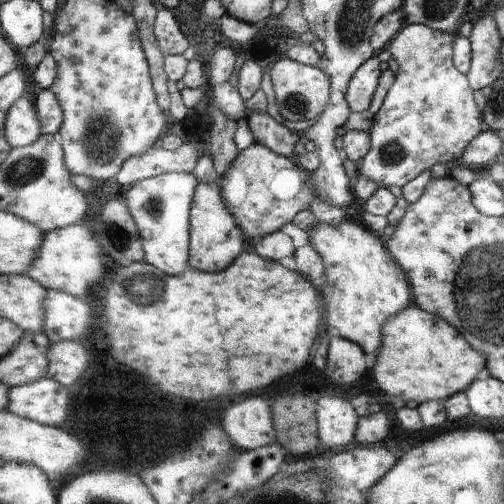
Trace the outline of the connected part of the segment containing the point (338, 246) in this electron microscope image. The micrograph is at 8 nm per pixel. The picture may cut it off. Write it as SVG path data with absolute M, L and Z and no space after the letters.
M345 216L337 225L316 225L307 233L310 244L314 245L325 266L326 280L324 280L322 294L326 296L326 324L330 328L336 328L340 337L346 337L361 345L366 352L378 354L383 341L381 328L398 311L405 310L410 304L410 288L402 268L388 254L380 238L368 232L364 226L352 222L351 217Z

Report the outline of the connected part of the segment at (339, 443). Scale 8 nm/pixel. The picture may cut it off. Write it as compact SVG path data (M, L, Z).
M323 396L318 400L318 424L321 439L328 453L340 450L354 440L358 416L350 402L334 396Z

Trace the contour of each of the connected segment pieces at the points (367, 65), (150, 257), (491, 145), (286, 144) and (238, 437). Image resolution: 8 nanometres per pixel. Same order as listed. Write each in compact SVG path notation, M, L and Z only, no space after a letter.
M375 55L365 60L360 70L354 74L346 89L347 102L354 112L364 112L369 108L382 73L380 61Z
M195 172L166 173L144 179L126 194L145 244L146 260L172 276L181 275L190 265L192 212L199 183Z
M481 132L472 143L466 147L462 155L461 165L470 169L484 171L494 162L501 152L502 140L492 132Z
M249 113L248 126L256 142L273 149L283 157L289 157L299 138L284 126L280 126L268 113Z
M258 396L234 404L226 412L223 425L240 450L254 450L278 442L270 405Z

